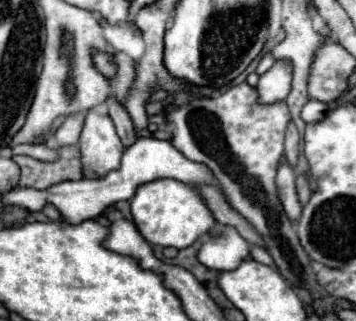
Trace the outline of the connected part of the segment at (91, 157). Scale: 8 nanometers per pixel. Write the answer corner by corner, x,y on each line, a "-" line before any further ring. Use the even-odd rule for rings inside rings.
88,110
80,136
80,152
84,178
104,178
110,170
120,166
124,146
108,116

